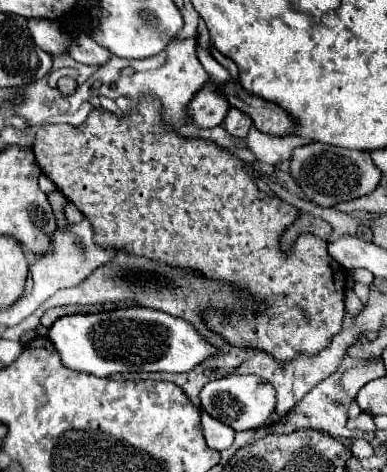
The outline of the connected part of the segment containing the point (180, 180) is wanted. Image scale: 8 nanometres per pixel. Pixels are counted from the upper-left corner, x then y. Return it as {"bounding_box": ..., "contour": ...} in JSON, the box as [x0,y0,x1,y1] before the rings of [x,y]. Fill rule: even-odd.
{"bounding_box":[34,97,348,365],"contour":[[[144,97],[138,107],[132,111],[130,117],[116,117],[114,113],[98,107],[94,109],[88,119],[80,125],[80,127],[70,127],[70,125],[44,125],[38,129],[36,139],[34,139],[34,153],[36,153],[36,163],[42,169],[42,173],[52,179],[52,183],[66,195],[68,201],[72,201],[84,215],[86,219],[92,223],[94,229],[94,241],[98,247],[112,247],[112,249],[120,249],[126,253],[132,253],[136,257],[148,257],[152,261],[162,261],[166,265],[172,267],[180,267],[180,269],[190,269],[190,271],[198,271],[204,273],[204,277],[208,279],[216,279],[216,281],[224,281],[224,283],[232,283],[236,287],[240,287],[242,291],[250,293],[254,299],[262,301],[262,307],[258,313],[250,315],[250,313],[232,313],[226,315],[226,311],[206,311],[204,313],[204,325],[220,335],[224,341],[228,341],[232,347],[244,347],[244,349],[262,349],[264,353],[272,355],[280,365],[286,365],[288,361],[292,361],[296,355],[314,355],[320,353],[322,349],[326,349],[332,341],[332,337],[342,329],[342,319],[344,319],[344,293],[346,293],[346,277],[348,271],[344,267],[340,267],[336,261],[332,261],[332,257],[326,251],[326,243],[312,235],[312,233],[302,233],[296,243],[292,253],[284,255],[280,251],[278,239],[280,235],[296,221],[298,217],[298,209],[288,205],[286,201],[278,199],[278,197],[270,197],[268,193],[262,193],[256,183],[254,183],[254,175],[248,171],[250,167],[246,167],[234,153],[228,153],[226,149],[214,145],[212,141],[204,141],[204,139],[182,139],[180,135],[176,135],[174,131],[170,131],[168,127],[164,127],[160,123],[160,105],[158,101],[152,101],[152,97]]]}

